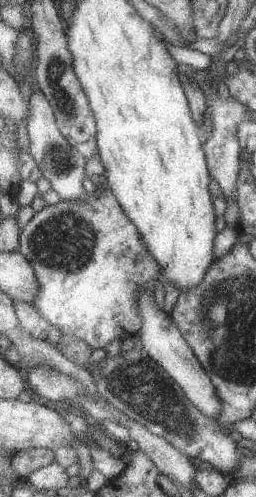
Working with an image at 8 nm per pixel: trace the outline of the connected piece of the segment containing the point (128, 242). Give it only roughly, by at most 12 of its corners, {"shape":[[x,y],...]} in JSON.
{"shape":[[109,184],[22,227],[35,305],[93,349],[165,277]]}

